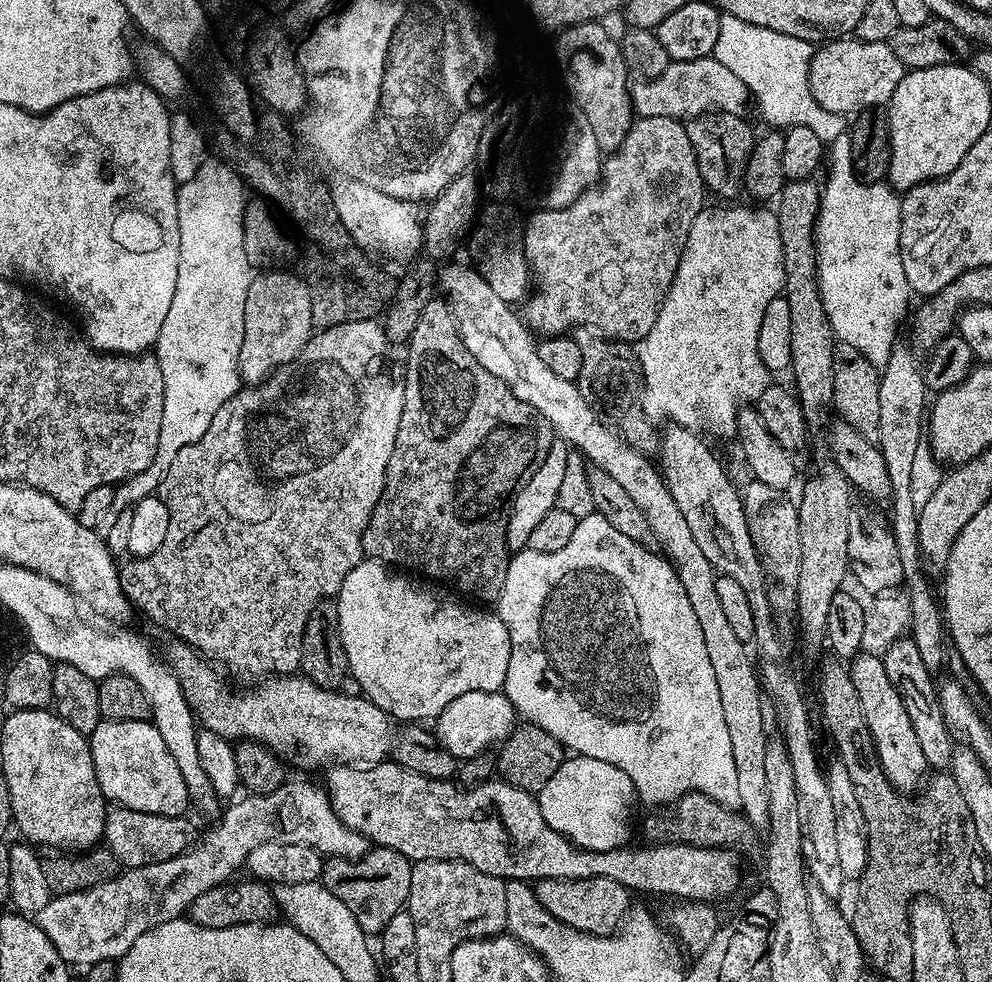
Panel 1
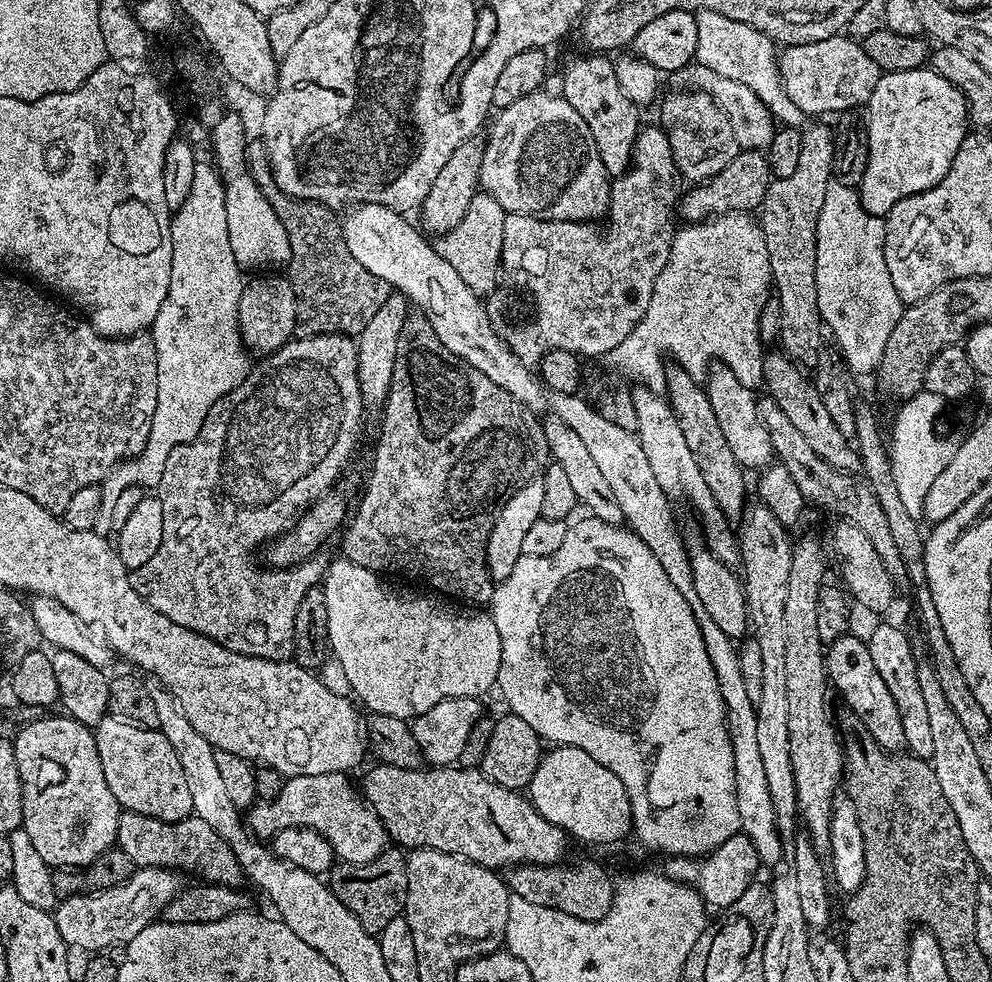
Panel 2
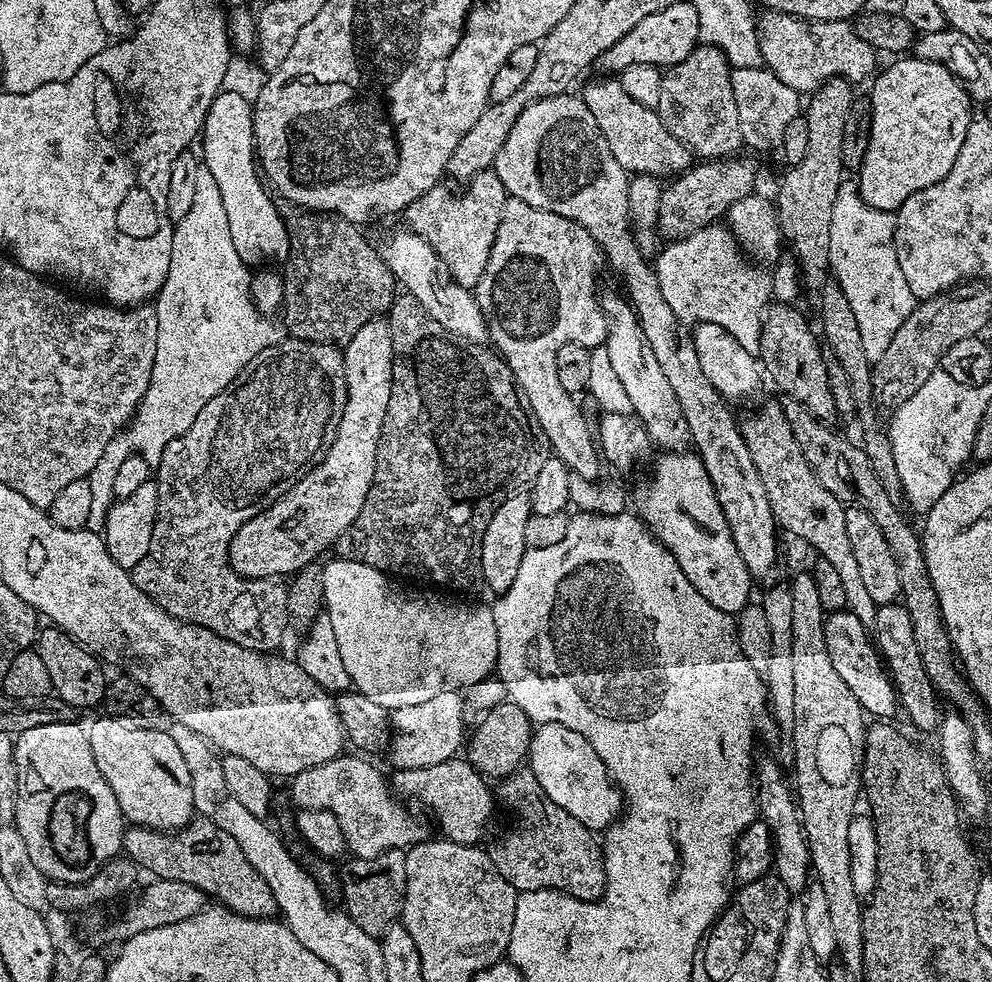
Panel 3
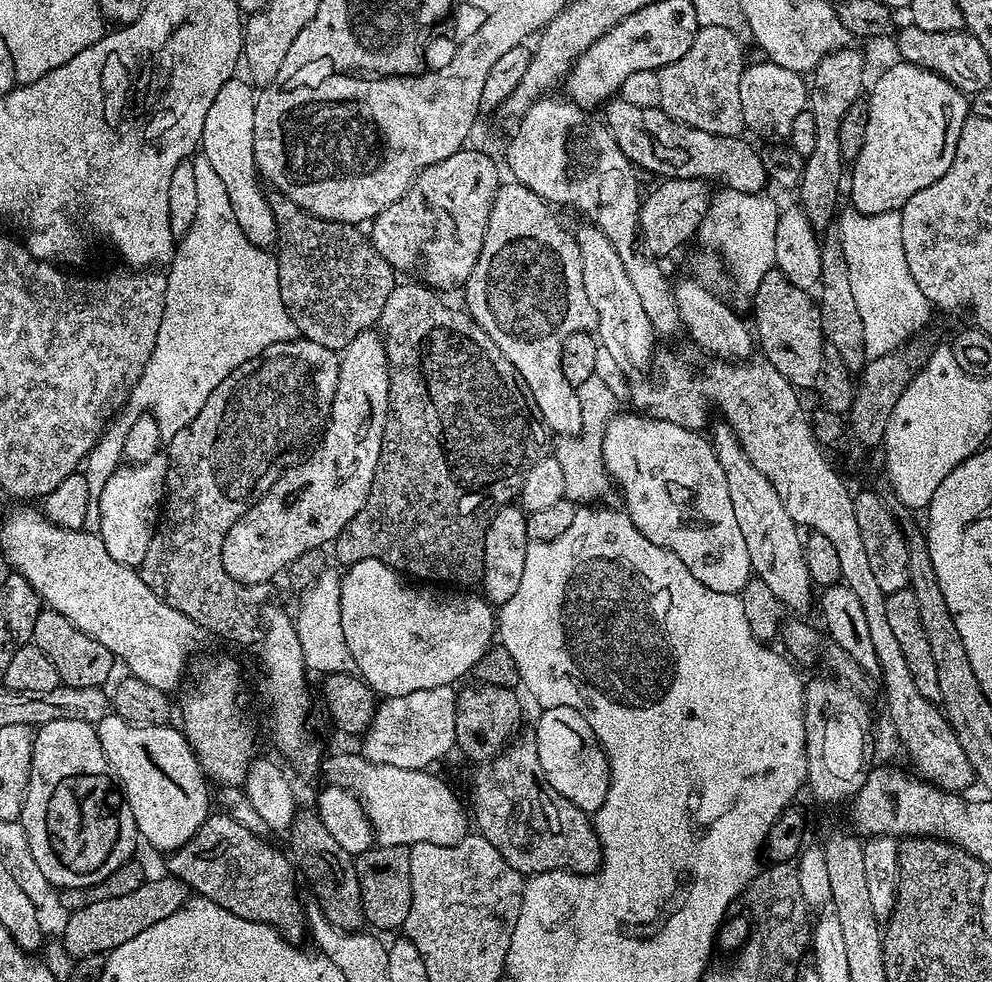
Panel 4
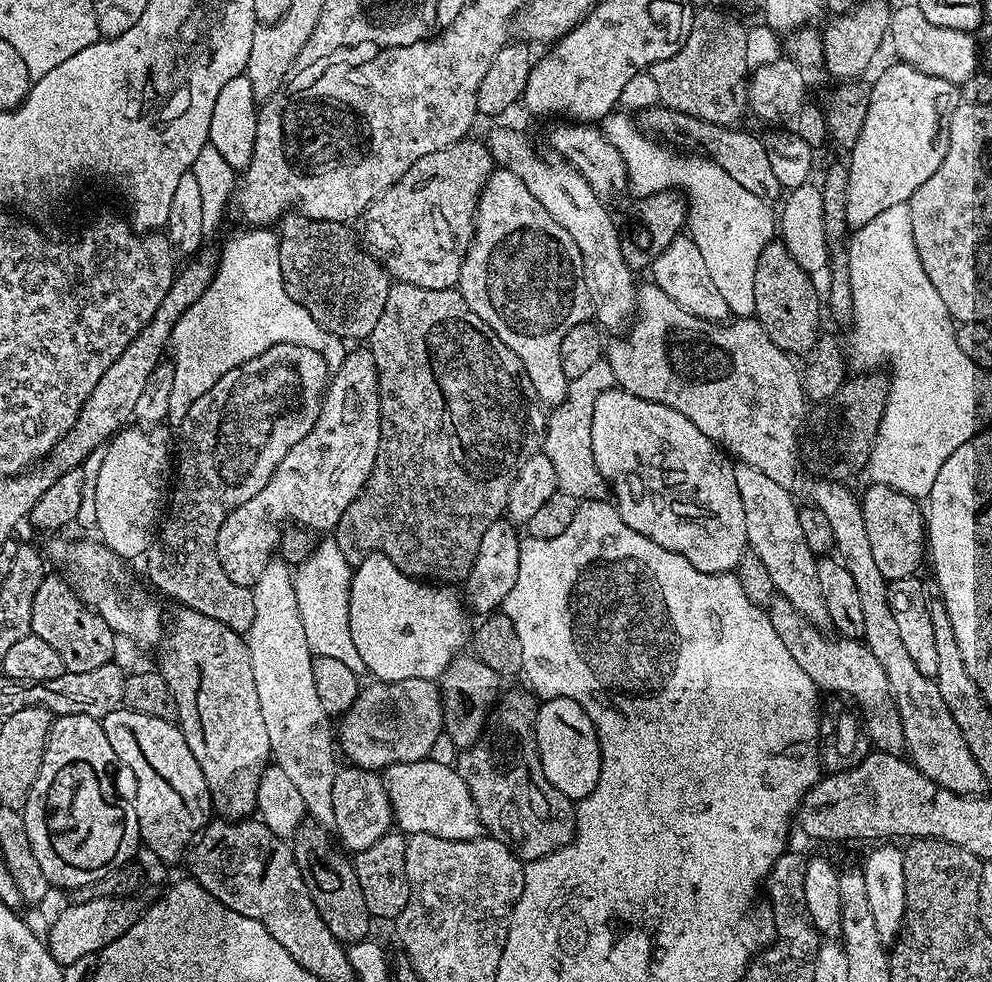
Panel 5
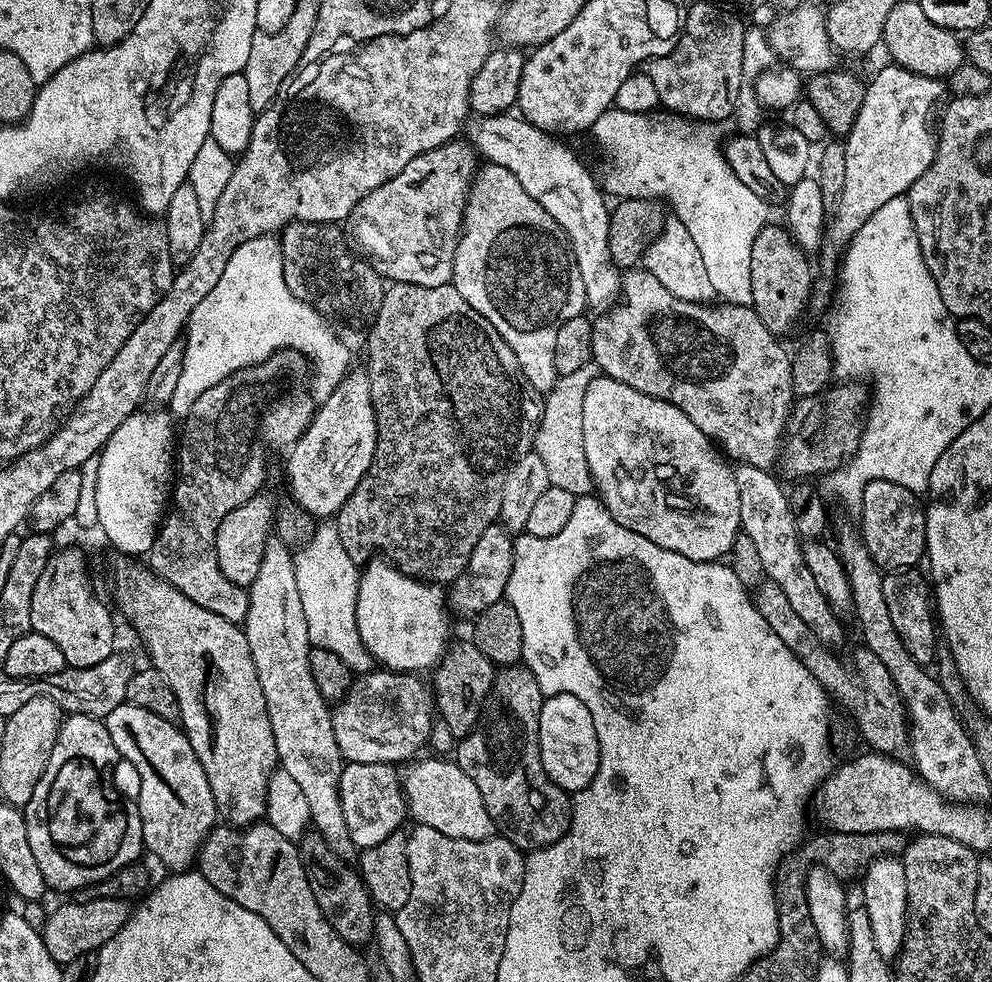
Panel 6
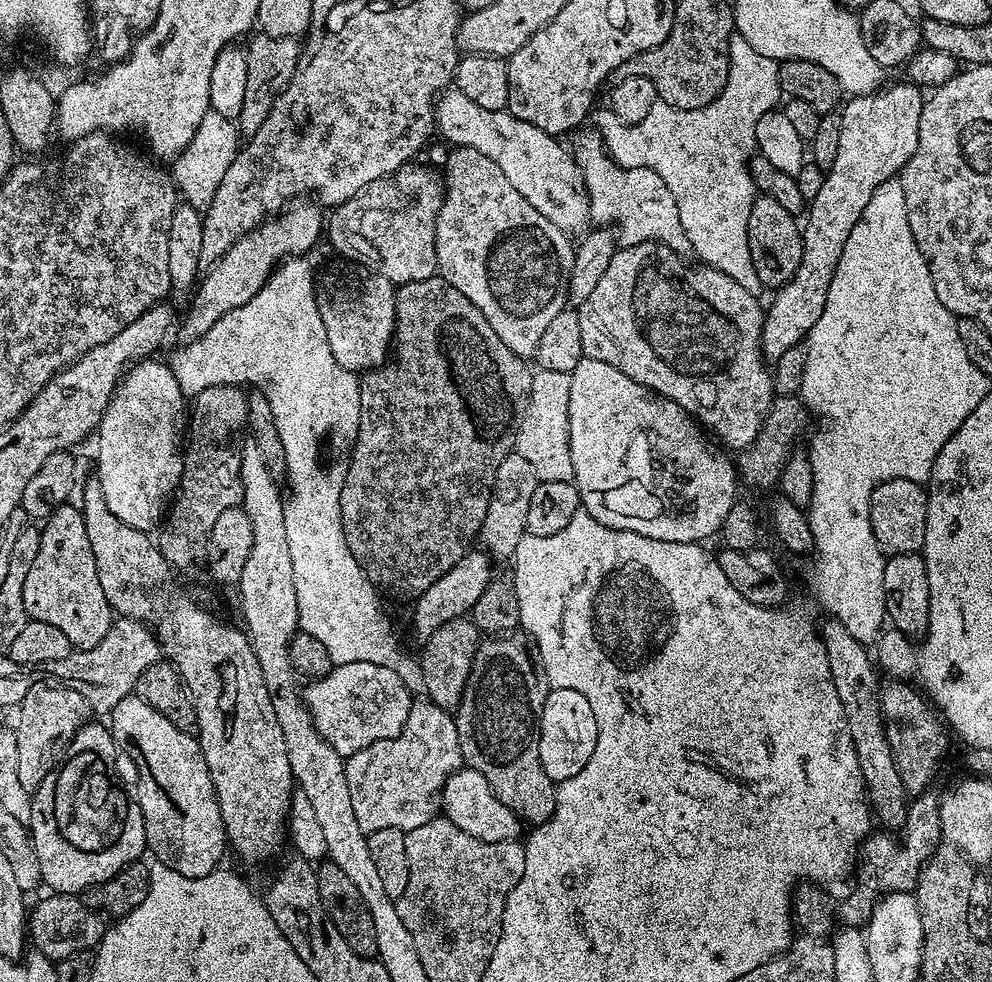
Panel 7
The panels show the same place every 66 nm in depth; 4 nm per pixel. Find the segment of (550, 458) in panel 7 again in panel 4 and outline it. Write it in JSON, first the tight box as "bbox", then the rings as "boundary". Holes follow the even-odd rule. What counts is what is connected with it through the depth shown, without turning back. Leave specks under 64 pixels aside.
{"bbox":[554,375,621,506],"boundary":[[[596,375],[586,378],[578,386],[580,393],[580,409],[582,410],[582,426],[574,436],[560,436],[557,439],[554,455],[558,466],[562,466],[562,474],[566,481],[565,497],[577,506],[616,506],[621,503],[619,491],[614,490],[614,481],[604,465],[602,454],[602,438],[608,417],[614,412],[614,399],[605,382]]]}

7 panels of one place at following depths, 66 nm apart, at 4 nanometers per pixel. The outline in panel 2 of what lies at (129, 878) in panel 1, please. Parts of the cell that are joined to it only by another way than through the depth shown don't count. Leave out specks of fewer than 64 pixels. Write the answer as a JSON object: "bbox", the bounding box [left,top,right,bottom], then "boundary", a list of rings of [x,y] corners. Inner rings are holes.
{"bbox":[54,772,390,954],"boundary":[[[330,772],[309,776],[289,776],[274,800],[257,799],[246,812],[246,823],[260,838],[272,838],[282,828],[315,828],[332,846],[343,863],[365,864],[386,851],[390,836],[379,814],[352,785],[349,773]],[[137,868],[124,884],[101,892],[87,892],[60,900],[54,909],[58,934],[69,949],[81,948],[87,954],[112,950],[115,944],[127,946],[146,926],[163,913],[164,907],[182,887],[181,873],[170,868]]]}

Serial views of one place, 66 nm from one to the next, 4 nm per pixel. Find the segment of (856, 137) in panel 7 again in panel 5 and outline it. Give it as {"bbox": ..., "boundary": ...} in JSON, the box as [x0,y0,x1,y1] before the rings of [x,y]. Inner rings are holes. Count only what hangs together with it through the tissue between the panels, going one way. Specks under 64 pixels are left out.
{"bbox":[846,62,958,230],"boundary":[[[893,62],[894,64],[890,65],[888,69],[885,70],[884,73],[881,74],[880,77],[877,78],[876,81],[871,81],[870,84],[870,106],[866,110],[866,122],[862,122],[862,134],[858,134],[858,142],[854,142],[854,146],[850,150],[850,158],[847,157],[846,163],[848,166],[848,189],[846,190],[846,222],[848,223],[849,229],[855,230],[861,228],[862,226],[866,226],[866,222],[870,222],[870,218],[878,218],[878,214],[882,214],[882,210],[890,210],[890,206],[898,206],[899,204],[907,204],[908,199],[914,194],[914,190],[918,190],[918,186],[922,186],[922,182],[926,182],[926,178],[930,178],[930,174],[934,174],[934,170],[938,170],[938,166],[942,166],[942,158],[946,154],[946,150],[948,149],[948,138],[945,132],[945,129],[942,127],[942,120],[940,124],[940,107],[943,104],[951,105],[953,103],[952,95],[955,92],[958,92],[957,85],[951,84],[949,81],[944,81],[940,77],[931,77],[930,74],[924,74],[922,70],[918,70],[916,68],[912,68],[910,65],[901,62]]]}

